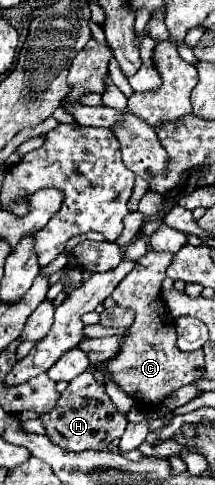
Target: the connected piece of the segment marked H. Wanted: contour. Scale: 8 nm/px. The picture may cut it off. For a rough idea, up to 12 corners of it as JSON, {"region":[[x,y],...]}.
{"region":[[89,369],[41,415],[53,443],[103,451],[127,417]]}

